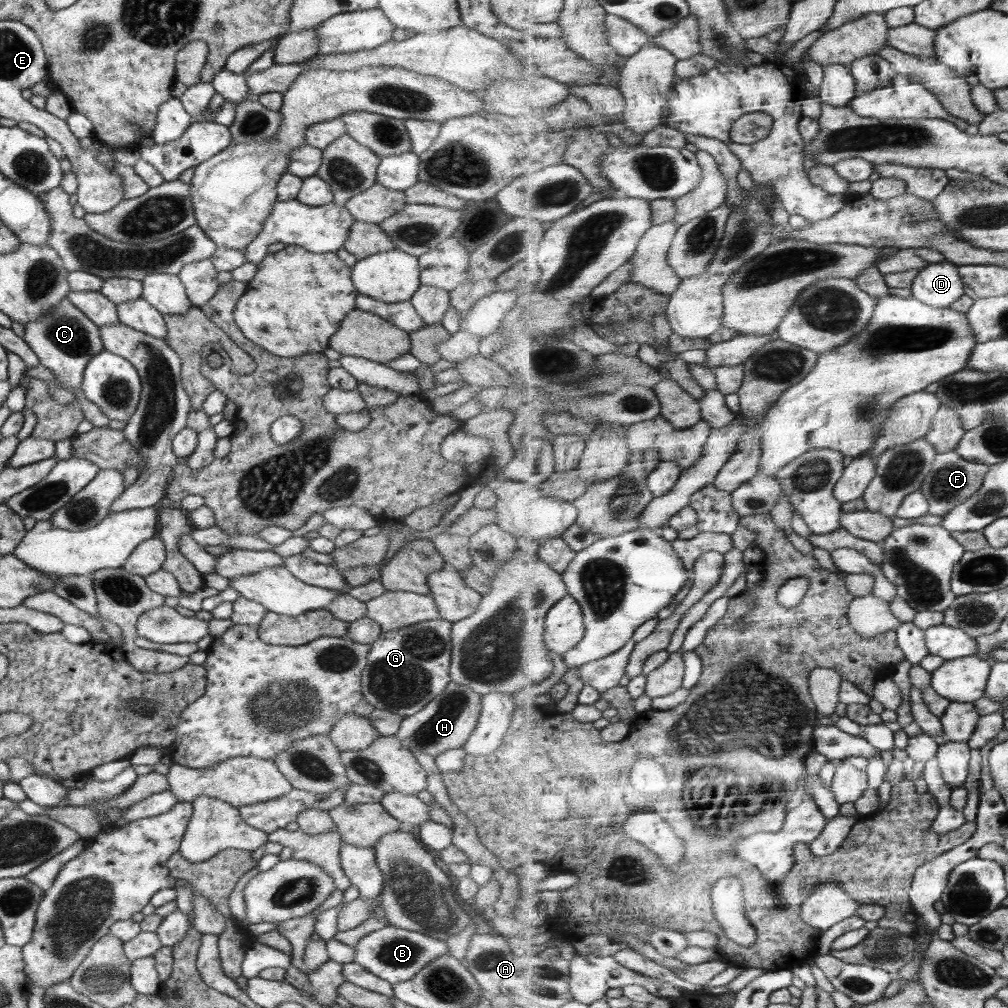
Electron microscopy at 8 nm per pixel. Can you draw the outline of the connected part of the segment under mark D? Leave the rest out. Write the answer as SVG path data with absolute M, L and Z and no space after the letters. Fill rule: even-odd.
M947 260L932 263L922 270L912 289L916 298L938 308L952 306L967 293L961 266Z

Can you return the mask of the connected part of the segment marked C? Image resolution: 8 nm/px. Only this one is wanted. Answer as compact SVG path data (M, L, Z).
M67 296L56 303L50 313L40 315L35 322L26 323L25 329L23 339L40 359L40 365L54 373L61 387L69 391L80 388L86 364L104 350L99 327L72 304Z

